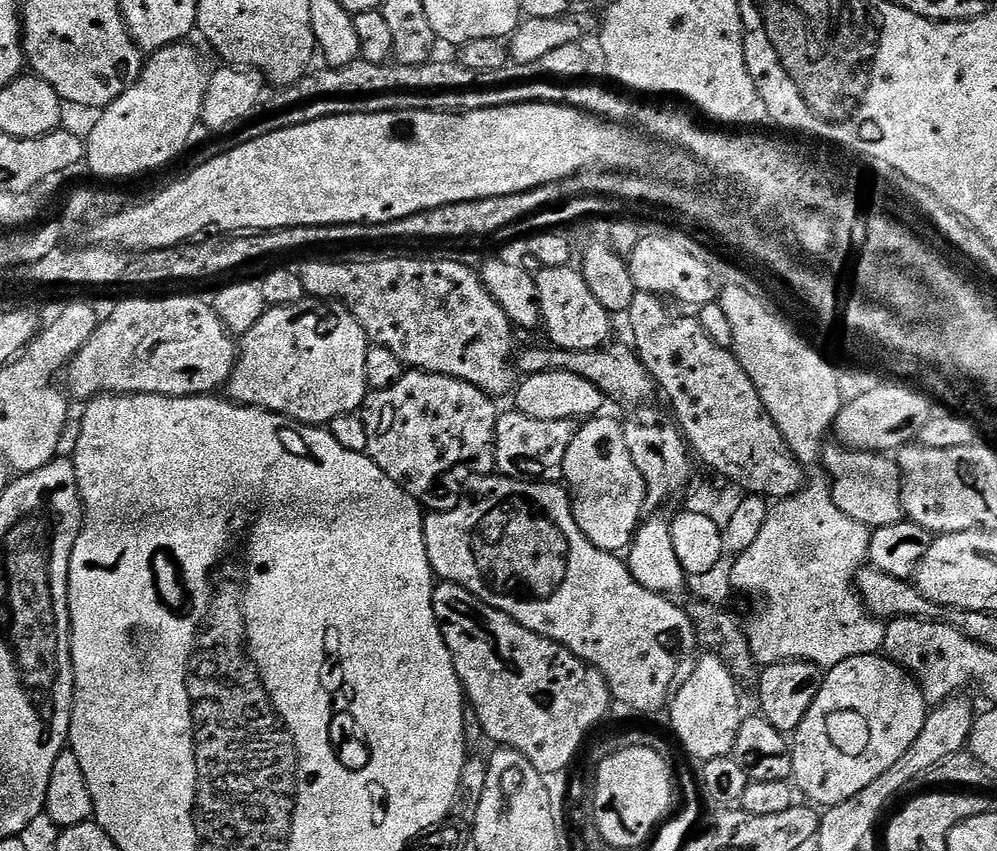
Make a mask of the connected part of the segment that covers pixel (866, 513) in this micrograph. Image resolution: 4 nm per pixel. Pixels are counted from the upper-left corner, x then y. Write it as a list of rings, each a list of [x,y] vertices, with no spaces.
[[[843,446],[825,447],[822,461],[828,467],[828,476],[832,479],[830,491],[834,506],[862,522],[870,530],[901,523],[904,507],[900,501],[900,466],[891,455],[882,452],[863,452],[857,448]]]

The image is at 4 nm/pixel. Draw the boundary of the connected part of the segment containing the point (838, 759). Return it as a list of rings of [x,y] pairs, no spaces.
[[[883,654],[846,658],[846,662],[838,662],[838,666],[827,669],[806,718],[802,718],[790,740],[791,779],[799,795],[801,792],[805,801],[824,808],[832,808],[838,802],[846,802],[846,798],[854,798],[858,790],[866,790],[874,778],[886,774],[886,770],[890,770],[890,766],[894,766],[894,762],[910,750],[914,738],[922,734],[929,711],[930,705],[925,702],[916,681]]]

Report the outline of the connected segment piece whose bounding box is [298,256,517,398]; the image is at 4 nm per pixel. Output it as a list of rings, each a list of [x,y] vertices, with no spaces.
[[[388,256],[385,260],[308,260],[299,265],[298,271],[309,297],[340,301],[352,311],[354,318],[358,318],[372,344],[393,351],[409,369],[446,374],[470,382],[493,398],[501,398],[513,391],[517,333],[502,306],[494,302],[490,290],[480,281],[480,273],[475,267],[467,268],[460,260]]]

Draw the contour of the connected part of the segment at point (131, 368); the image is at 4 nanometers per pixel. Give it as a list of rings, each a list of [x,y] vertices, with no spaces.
[[[168,296],[165,300],[124,300],[105,320],[103,317],[97,323],[94,334],[86,342],[86,346],[82,346],[82,350],[78,350],[78,354],[73,356],[71,362],[68,363],[66,377],[68,376],[69,389],[67,388],[67,391],[73,397],[76,395],[81,402],[87,402],[101,394],[119,394],[121,396],[202,396],[215,393],[227,385],[228,379],[236,368],[237,359],[237,341],[234,339],[233,333],[224,327],[224,323],[218,318],[215,307],[209,301],[207,304],[206,301],[199,300],[196,296]]]

